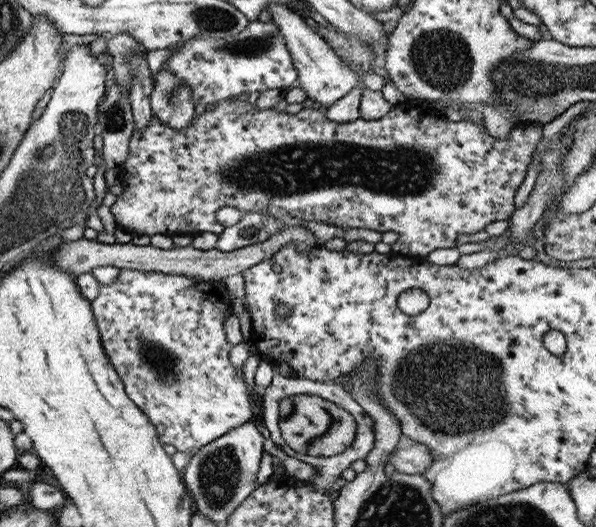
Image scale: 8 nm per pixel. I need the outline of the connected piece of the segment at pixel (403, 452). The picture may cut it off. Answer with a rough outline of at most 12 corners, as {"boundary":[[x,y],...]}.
{"boundary":[[421,443],[390,451],[395,472],[421,475],[432,463]]}

